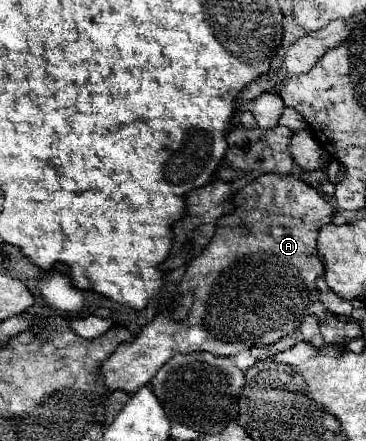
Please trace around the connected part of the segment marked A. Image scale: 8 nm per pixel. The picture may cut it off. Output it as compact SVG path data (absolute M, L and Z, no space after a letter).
M265 174L259 176L249 190L237 192L235 212L219 218L213 240L203 248L201 256L189 264L183 282L177 286L177 296L189 290L193 292L189 316L183 322L175 322L169 314L159 314L147 326L143 326L143 334L139 332L131 344L125 342L117 346L117 350L101 364L105 388L109 392L125 390L127 394L135 394L139 388L149 384L163 362L171 360L173 354L205 350L219 356L231 356L241 350L267 346L293 334L303 316L313 314L323 320L329 312L323 306L321 294L315 286L315 280L325 274L325 264L317 252L317 234L321 226L333 220L335 212L337 206L333 206L297 176Z

